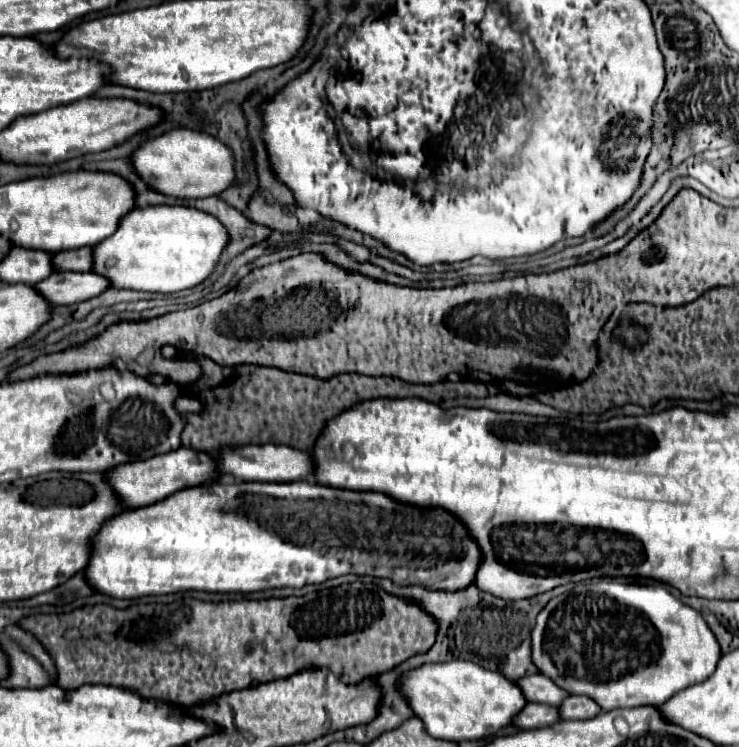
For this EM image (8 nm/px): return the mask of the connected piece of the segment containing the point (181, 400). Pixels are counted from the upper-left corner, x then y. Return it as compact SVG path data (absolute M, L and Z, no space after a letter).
M180 395L176 399L176 407L182 413L202 413L204 411L204 403L194 399L194 397L190 397L190 395Z

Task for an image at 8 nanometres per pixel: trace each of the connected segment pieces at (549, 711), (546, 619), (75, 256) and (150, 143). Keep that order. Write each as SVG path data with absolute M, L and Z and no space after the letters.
M526 703L526 707L514 715L512 725L518 729L536 729L536 727L546 727L558 721L558 711L550 705L540 705L540 703Z
M616 581L576 583L548 601L532 629L532 663L538 671L570 695L594 699L602 711L642 705L660 707L678 691L708 679L718 659L720 647L706 621L664 587L624 585Z
M90 247L54 253L52 263L56 271L88 271L90 269Z
M170 129L158 137L146 139L132 151L130 163L152 191L178 199L212 197L234 181L234 159L230 147L206 133L190 129Z

